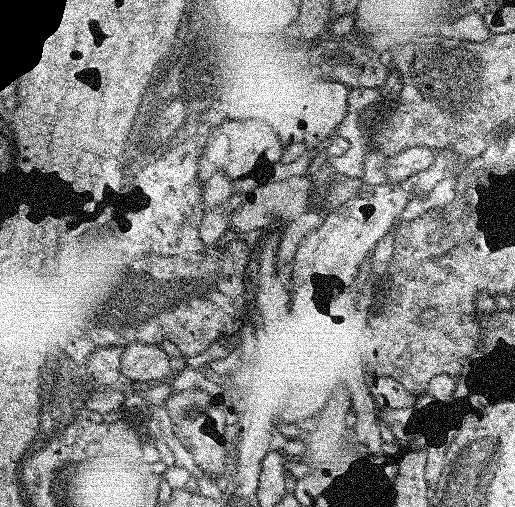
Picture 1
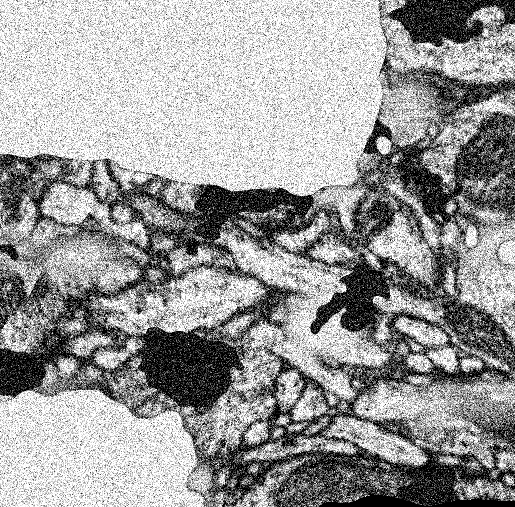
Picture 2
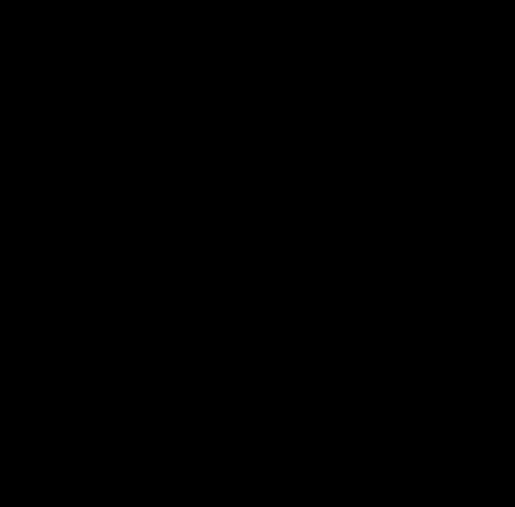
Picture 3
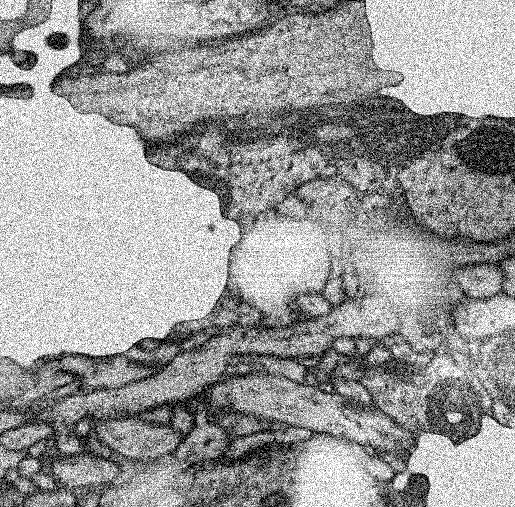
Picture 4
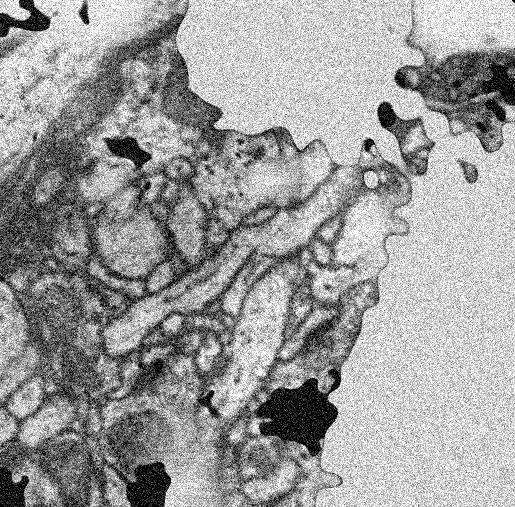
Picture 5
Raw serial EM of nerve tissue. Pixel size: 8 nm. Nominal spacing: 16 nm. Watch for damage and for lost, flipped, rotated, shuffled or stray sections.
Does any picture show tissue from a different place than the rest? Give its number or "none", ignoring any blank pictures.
none

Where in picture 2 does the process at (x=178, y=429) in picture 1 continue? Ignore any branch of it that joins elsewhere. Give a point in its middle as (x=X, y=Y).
(x=403, y=244)

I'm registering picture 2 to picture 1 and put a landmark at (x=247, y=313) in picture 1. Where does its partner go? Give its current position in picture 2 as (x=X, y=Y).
(x=263, y=230)

